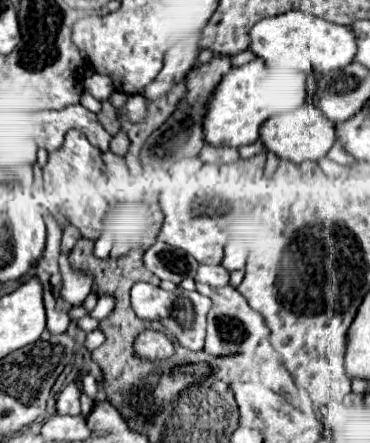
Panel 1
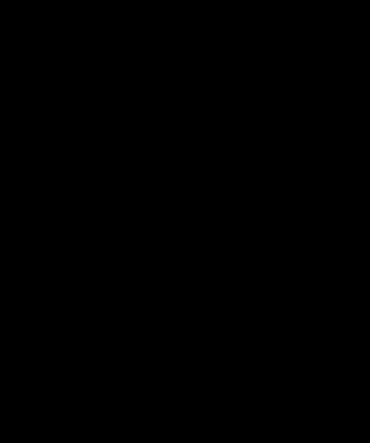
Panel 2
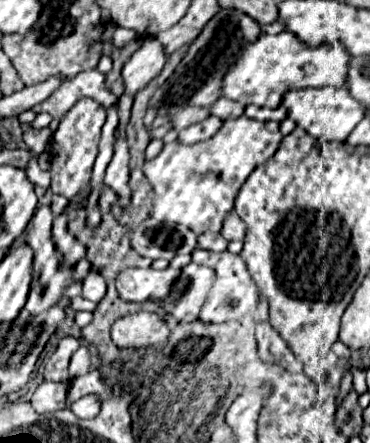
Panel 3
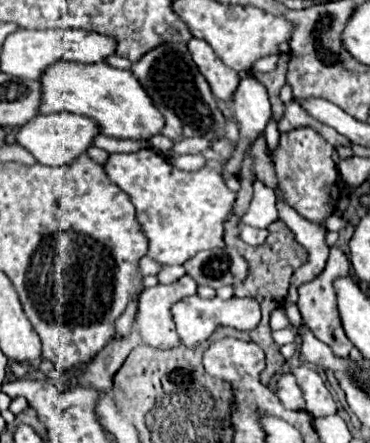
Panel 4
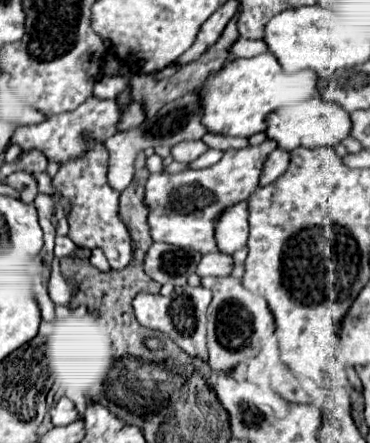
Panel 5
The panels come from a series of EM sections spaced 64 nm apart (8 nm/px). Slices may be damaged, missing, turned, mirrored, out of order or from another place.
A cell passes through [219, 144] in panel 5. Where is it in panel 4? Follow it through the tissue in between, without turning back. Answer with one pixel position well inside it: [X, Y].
[161, 145]

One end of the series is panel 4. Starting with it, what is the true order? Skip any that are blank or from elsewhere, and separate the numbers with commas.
4, 3, 1, 5

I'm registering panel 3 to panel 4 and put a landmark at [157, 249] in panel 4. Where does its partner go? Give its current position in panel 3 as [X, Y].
[229, 216]

